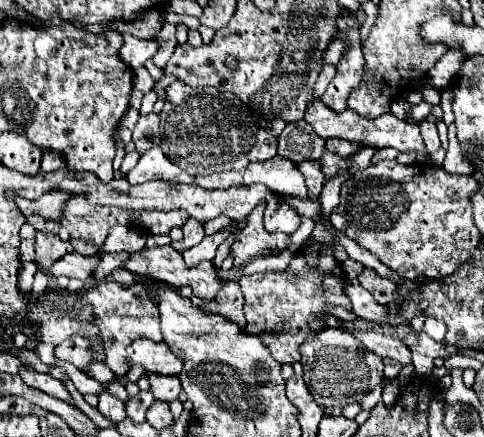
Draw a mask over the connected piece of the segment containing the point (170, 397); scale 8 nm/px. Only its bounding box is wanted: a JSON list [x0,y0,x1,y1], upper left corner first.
[148,373,182,401]

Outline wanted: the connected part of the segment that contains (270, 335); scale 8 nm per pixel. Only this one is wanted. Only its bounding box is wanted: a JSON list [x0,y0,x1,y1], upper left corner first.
[240,227,350,363]

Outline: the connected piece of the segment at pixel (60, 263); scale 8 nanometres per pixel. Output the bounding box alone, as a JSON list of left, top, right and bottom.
[50,247,102,281]

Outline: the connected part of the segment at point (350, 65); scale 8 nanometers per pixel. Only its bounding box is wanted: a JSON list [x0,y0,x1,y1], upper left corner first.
[320,15,362,113]

